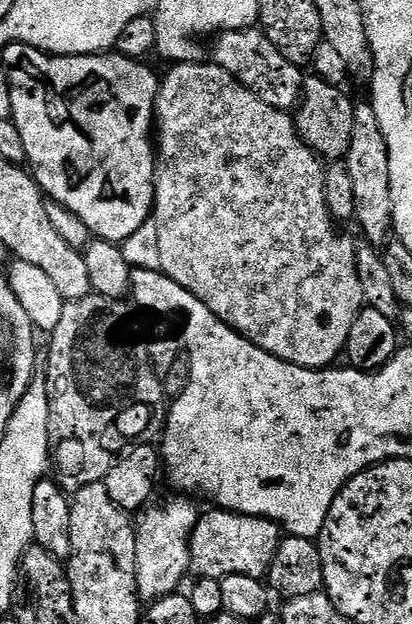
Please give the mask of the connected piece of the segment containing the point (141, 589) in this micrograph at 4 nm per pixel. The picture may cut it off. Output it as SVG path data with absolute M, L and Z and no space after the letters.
M173 496L166 502L150 505L140 515L135 529L135 584L137 597L142 603L152 604L159 598L166 598L168 594L178 593L181 581L191 570L191 543L193 530L197 526L199 509L192 497Z

